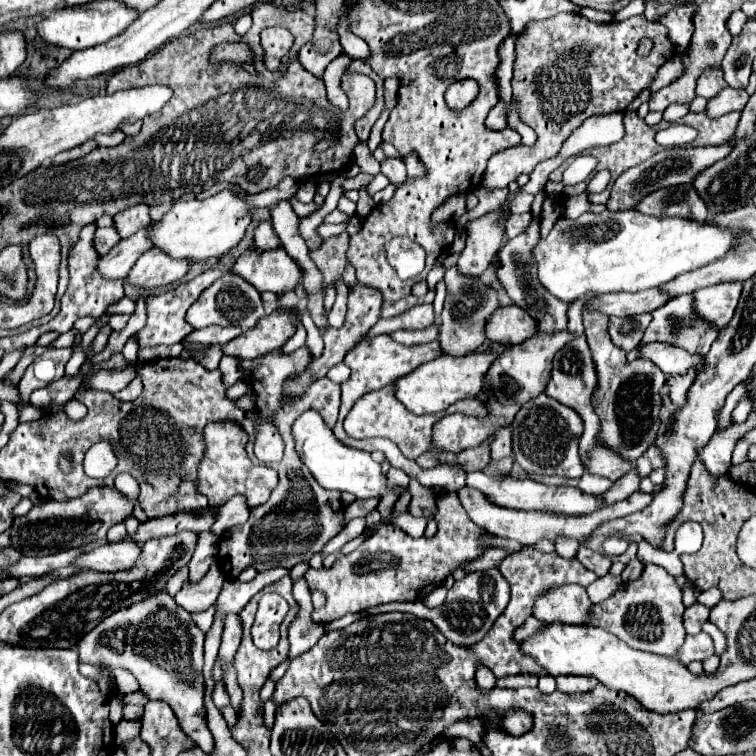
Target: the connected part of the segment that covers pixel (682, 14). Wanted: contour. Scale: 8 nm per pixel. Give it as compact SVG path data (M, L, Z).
M684 4L684 8L674 8L668 16L660 16L660 20L656 20L668 28L668 38L672 38L676 50L686 50L692 38L692 12L696 12L696 4Z

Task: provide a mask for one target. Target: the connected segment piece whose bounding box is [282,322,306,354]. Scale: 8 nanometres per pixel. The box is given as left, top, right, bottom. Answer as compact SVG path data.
M296 322L296 332L294 332L294 336L288 340L288 348L282 348L282 352L294 352L294 350L298 350L300 346L304 346L306 344L306 330L304 330L304 326L300 324L300 322Z

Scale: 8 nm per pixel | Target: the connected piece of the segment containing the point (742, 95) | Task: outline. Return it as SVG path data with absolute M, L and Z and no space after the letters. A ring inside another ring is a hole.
M724 88L716 98L708 100L706 106L706 116L722 116L726 112L734 112L734 110L742 110L746 104L746 90L742 88Z

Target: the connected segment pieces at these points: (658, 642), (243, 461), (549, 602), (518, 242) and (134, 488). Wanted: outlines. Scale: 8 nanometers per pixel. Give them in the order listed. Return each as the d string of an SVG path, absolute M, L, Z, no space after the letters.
M646 564L642 576L636 582L622 584L608 600L592 604L592 620L588 620L588 626L616 634L630 648L662 656L676 656L676 650L684 644L686 638L682 614L682 590L676 580L662 566Z
M222 420L222 422L208 424L204 428L204 442L206 442L206 448L196 474L196 490L208 498L210 506L220 506L238 494L246 498L246 504L250 508L264 504L268 500L268 496L278 484L276 470L268 466L252 464L252 460L246 454L248 434L242 430L238 422Z
M564 584L550 588L544 596L536 598L532 616L542 622L564 622L564 624L584 624L590 616L590 600L586 588L578 584Z
M534 218L532 224L526 228L526 232L522 232L520 236L512 238L506 242L506 246L502 246L502 250L498 252L496 260L498 260L498 278L504 284L508 296L512 298L512 302L520 308L524 308L534 320L536 320L536 330L540 334L554 334L554 332L562 332L566 330L568 324L568 316L566 310L568 306L562 300L556 300L554 296L550 296L550 292L546 292L536 276L536 262L532 258L532 248L536 246L536 242L540 240L540 224Z
M118 474L116 478L114 478L114 486L122 492L122 494L130 494L132 498L136 498L138 496L138 484L136 484L136 478L132 476L132 474Z

